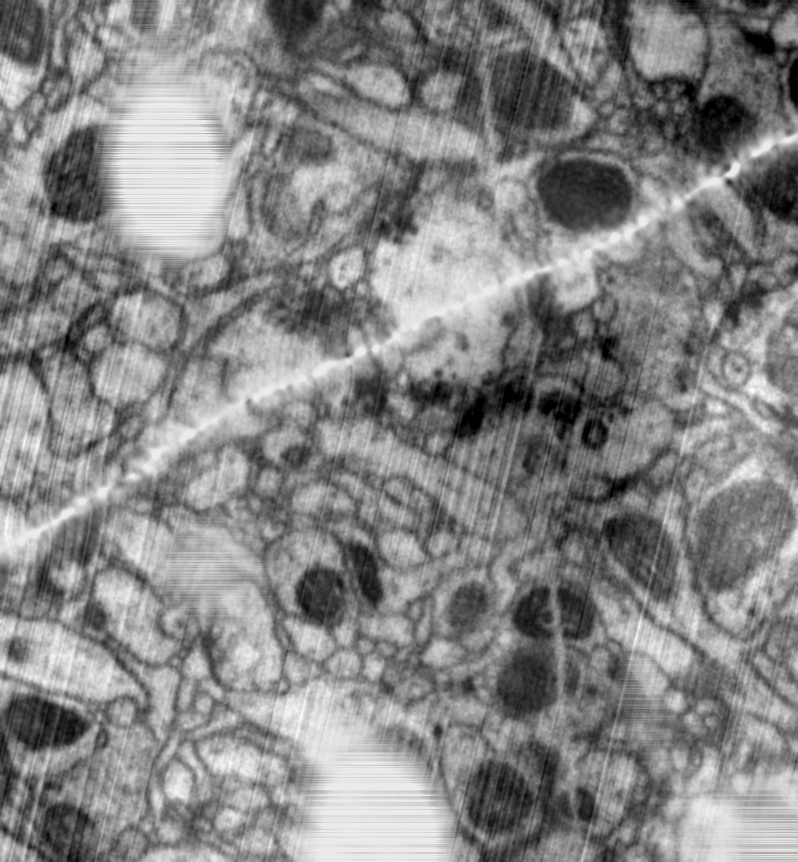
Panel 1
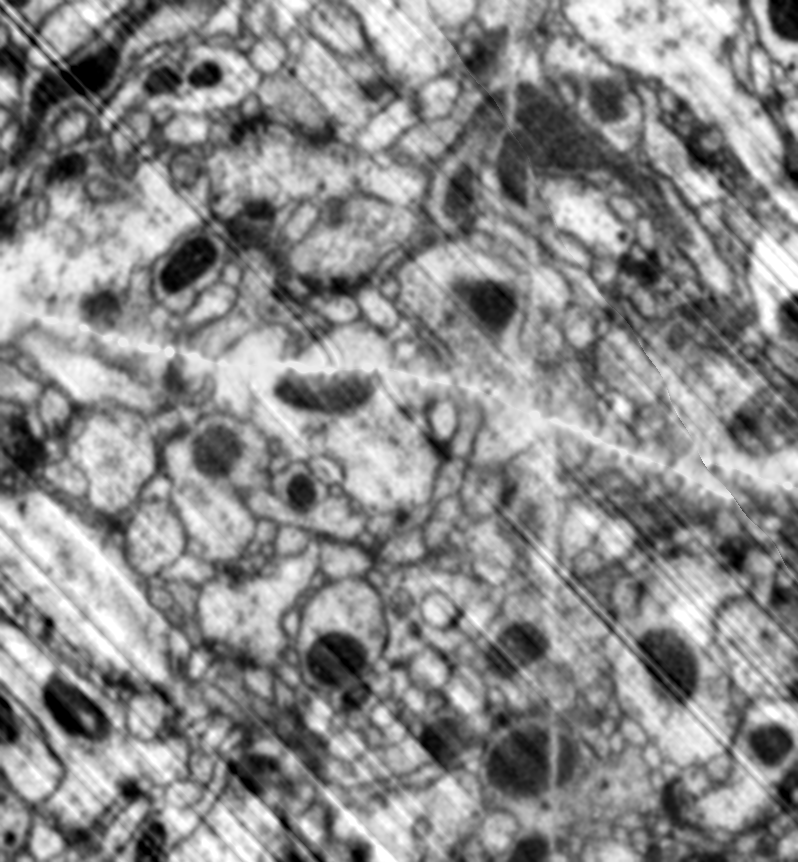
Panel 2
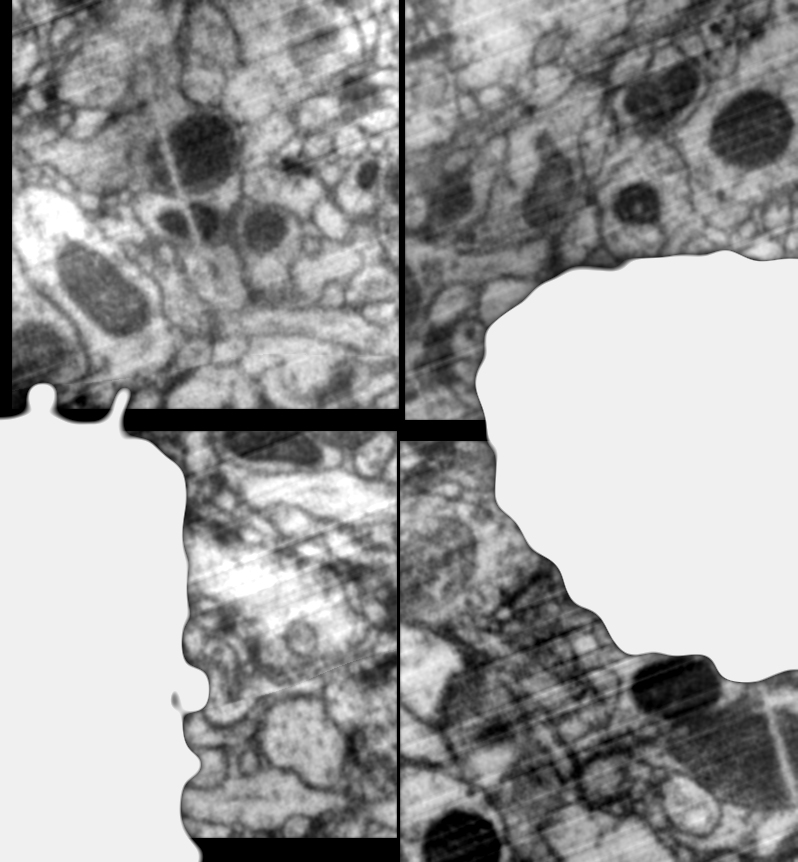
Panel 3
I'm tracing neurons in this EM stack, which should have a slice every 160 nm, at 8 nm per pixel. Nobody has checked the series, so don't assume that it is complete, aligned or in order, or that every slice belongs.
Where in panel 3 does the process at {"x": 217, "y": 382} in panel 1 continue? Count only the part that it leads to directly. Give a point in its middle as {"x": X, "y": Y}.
{"x": 207, "y": 766}

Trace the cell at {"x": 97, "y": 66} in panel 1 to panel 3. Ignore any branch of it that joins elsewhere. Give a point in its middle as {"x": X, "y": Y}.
{"x": 777, "y": 215}

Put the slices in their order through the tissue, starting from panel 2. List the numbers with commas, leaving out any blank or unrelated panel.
2, 3, 1

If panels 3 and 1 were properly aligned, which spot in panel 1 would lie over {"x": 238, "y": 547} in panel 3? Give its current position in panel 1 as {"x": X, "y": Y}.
{"x": 83, "y": 609}

